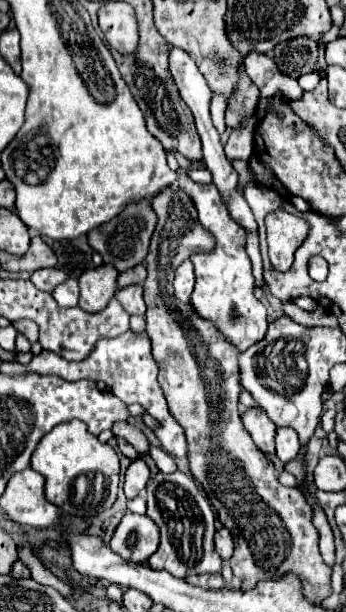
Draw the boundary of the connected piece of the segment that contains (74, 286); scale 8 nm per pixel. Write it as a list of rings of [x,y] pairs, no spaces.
[[[68,278],[60,286],[56,286],[52,296],[60,306],[76,306],[76,302],[78,302],[78,280]]]

